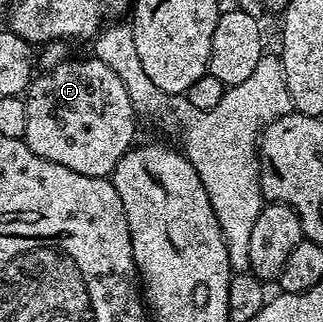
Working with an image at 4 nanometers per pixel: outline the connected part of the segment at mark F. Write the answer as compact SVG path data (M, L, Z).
M66 59L42 71L29 85L23 99L27 106L27 130L23 137L25 145L39 154L39 158L47 158L47 162L59 162L59 166L67 166L67 170L75 170L75 174L109 178L126 152L134 147L133 135L137 132L139 117L133 111L131 98L127 98L123 82L119 82L115 70L111 70L104 59Z

